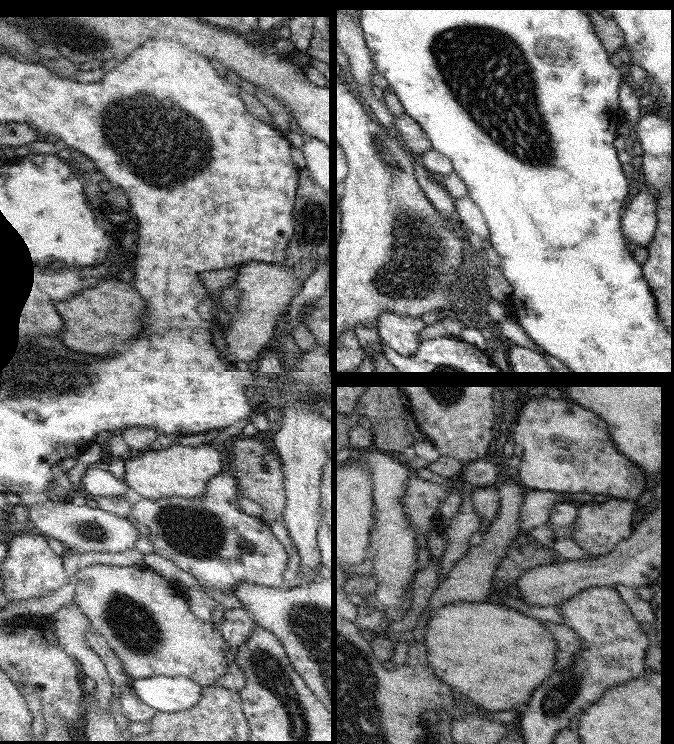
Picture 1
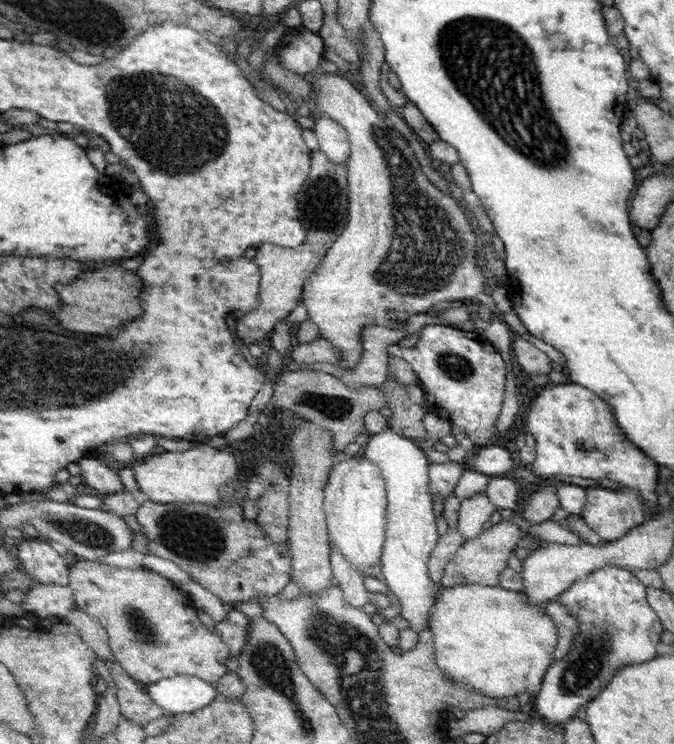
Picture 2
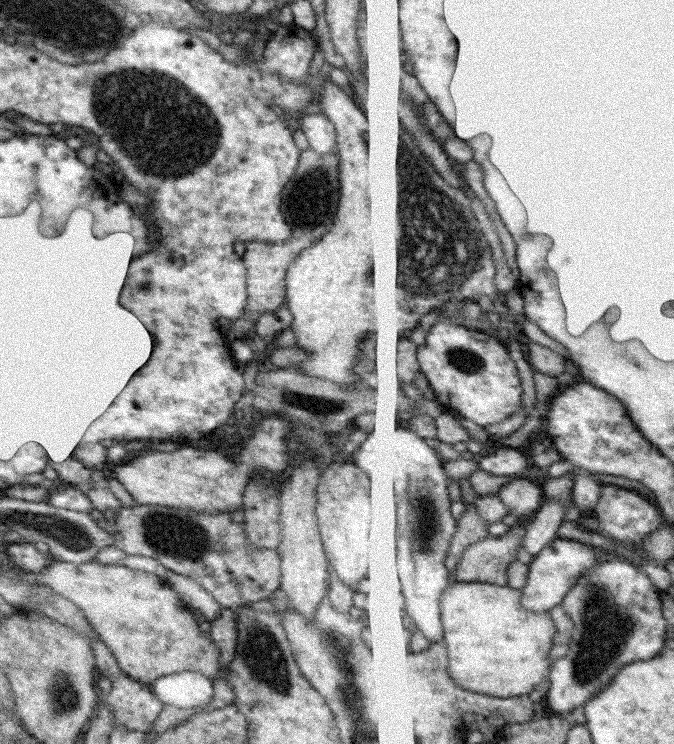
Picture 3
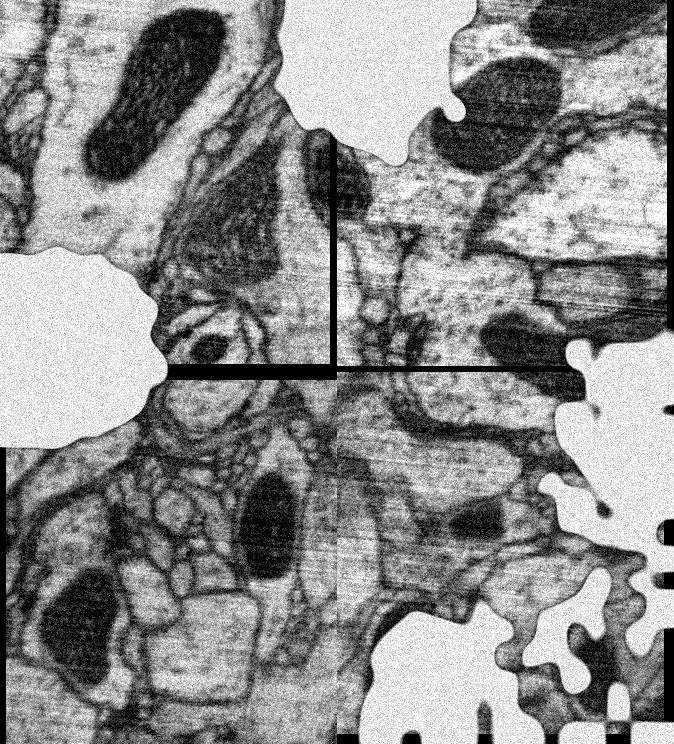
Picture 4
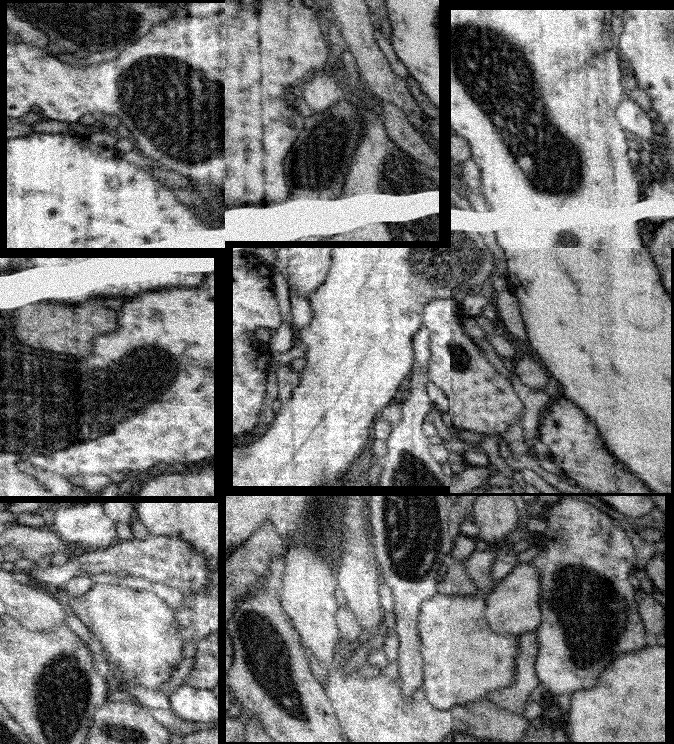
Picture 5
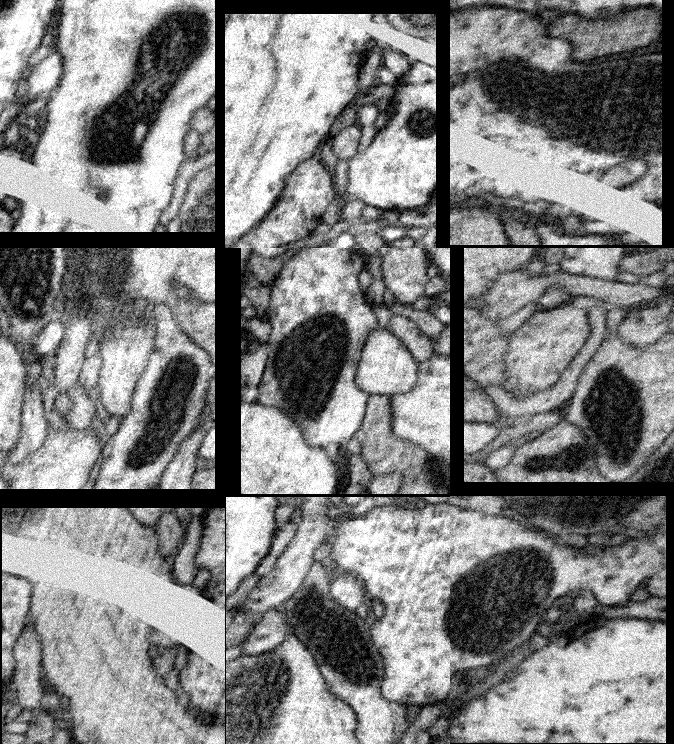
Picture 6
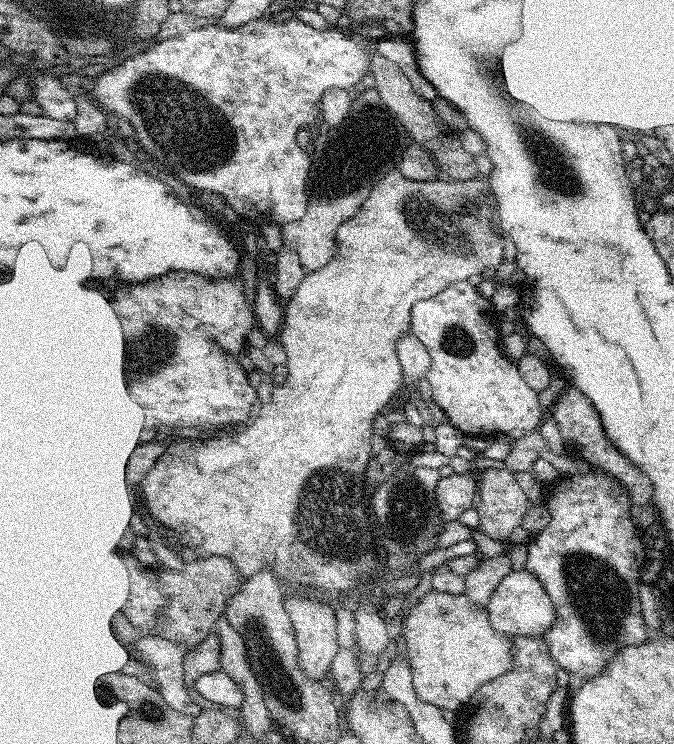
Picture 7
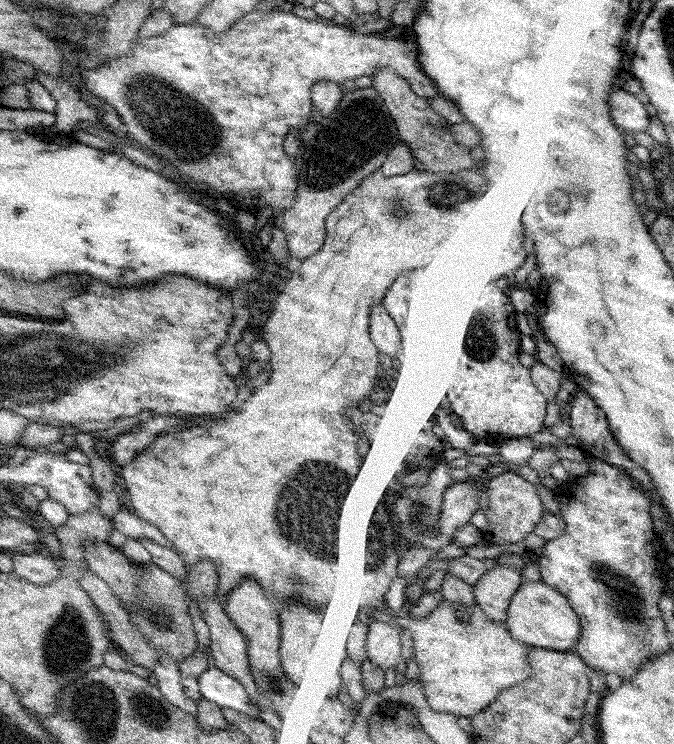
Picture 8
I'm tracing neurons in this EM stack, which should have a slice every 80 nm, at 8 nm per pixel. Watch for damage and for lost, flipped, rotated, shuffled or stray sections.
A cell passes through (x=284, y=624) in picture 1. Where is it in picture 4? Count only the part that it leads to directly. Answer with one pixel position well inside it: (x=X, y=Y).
(x=282, y=727)

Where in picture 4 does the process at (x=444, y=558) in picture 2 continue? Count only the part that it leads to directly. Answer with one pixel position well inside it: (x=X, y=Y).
(x=218, y=525)

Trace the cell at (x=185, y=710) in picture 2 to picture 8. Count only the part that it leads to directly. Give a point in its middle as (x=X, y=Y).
(x=216, y=687)

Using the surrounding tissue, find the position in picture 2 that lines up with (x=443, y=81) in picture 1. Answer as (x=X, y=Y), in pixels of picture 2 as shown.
(x=446, y=72)

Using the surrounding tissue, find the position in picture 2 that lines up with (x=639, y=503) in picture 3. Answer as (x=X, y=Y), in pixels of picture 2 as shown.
(x=621, y=504)

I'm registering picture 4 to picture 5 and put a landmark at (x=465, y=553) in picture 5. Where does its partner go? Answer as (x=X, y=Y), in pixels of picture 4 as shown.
(x=204, y=554)

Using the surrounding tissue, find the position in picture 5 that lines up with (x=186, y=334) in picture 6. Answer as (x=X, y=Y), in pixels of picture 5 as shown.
(x=251, y=591)

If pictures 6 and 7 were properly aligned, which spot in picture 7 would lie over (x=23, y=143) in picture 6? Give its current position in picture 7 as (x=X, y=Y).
(x=648, y=178)

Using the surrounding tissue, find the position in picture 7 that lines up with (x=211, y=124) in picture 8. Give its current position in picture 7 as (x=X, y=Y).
(x=223, y=128)

